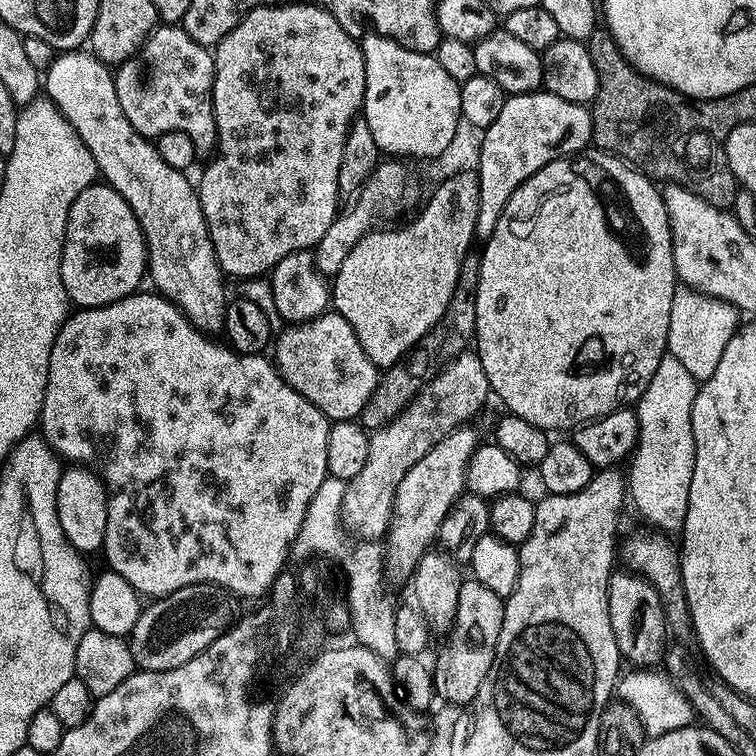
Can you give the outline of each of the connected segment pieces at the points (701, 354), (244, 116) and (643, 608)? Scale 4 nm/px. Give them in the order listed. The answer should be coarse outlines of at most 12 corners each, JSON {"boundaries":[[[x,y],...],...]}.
{"boundaries":[[[689,286],[670,306],[667,355],[698,382],[741,324],[734,305]],[[314,2],[215,45],[216,261],[315,249],[366,94],[361,41]],[[627,570],[608,580],[618,650],[648,670],[670,629],[650,581]]]}

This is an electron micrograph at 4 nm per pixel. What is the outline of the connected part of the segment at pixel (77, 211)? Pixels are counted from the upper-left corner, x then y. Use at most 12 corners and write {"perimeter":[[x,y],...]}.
{"perimeter":[[103,182],[70,206],[60,267],[77,309],[131,296],[144,235]]}

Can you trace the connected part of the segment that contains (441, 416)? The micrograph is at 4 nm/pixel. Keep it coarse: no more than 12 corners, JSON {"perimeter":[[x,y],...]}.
{"perimeter":[[475,351],[368,438],[345,533],[383,541],[406,470],[487,400]]}

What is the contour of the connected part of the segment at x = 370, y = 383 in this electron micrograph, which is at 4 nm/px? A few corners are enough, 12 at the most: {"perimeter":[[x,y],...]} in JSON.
{"perimeter":[[335,310],[275,337],[280,377],[356,420],[378,369]]}

